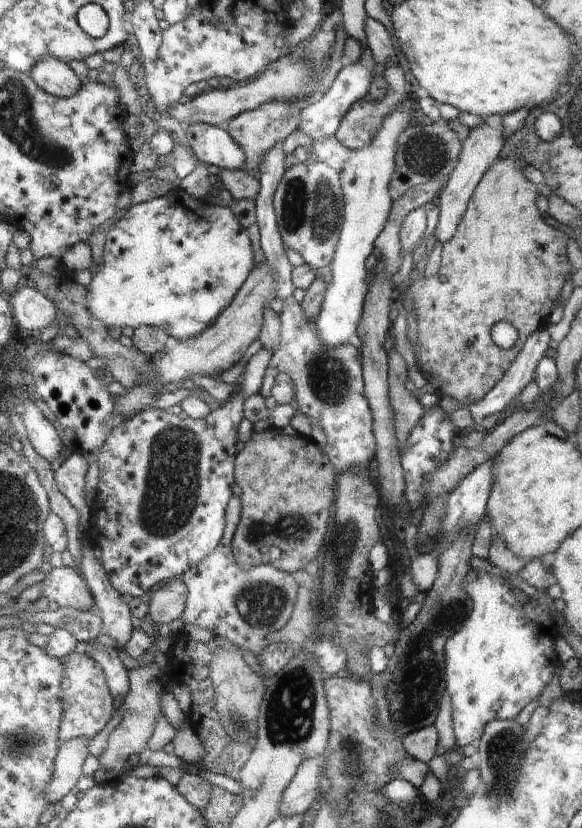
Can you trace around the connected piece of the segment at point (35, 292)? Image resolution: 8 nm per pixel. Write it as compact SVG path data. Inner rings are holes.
M20 287L9 298L15 308L17 323L22 330L43 331L58 320L58 306L36 287Z

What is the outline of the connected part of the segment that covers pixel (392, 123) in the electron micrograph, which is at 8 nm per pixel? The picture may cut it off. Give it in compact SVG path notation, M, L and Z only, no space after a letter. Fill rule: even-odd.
M402 100L392 112L388 112L388 116L384 116L380 130L374 134L370 144L361 150L349 150L342 146L335 136L313 142L316 158L326 166L338 170L342 179L343 198L346 200L343 229L340 230L339 243L329 266L332 279L326 284L320 313L314 324L316 336L324 346L330 348L344 346L359 328L360 318L363 316L364 294L368 290L368 272L364 264L374 248L374 240L378 240L379 235L383 233L382 228L386 228L394 205L389 187L396 170L398 138L408 126L408 114L412 112L410 106L408 112L404 112L404 106L408 106L406 100Z

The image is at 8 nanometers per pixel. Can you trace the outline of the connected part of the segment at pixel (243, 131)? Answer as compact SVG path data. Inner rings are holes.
M272 100L260 108L243 112L228 121L226 131L242 148L244 158L246 158L246 164L241 170L246 174L254 174L260 166L264 154L268 154L268 150L272 150L272 146L276 146L276 142L283 142L297 129L299 126L298 114L308 104L310 104L310 100Z

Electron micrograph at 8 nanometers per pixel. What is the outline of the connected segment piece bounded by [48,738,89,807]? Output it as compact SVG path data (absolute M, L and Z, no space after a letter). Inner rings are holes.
M78 738L60 745L56 758L54 778L48 784L48 798L57 807L70 793L77 792L77 783L83 775L83 764L88 753L89 740Z

